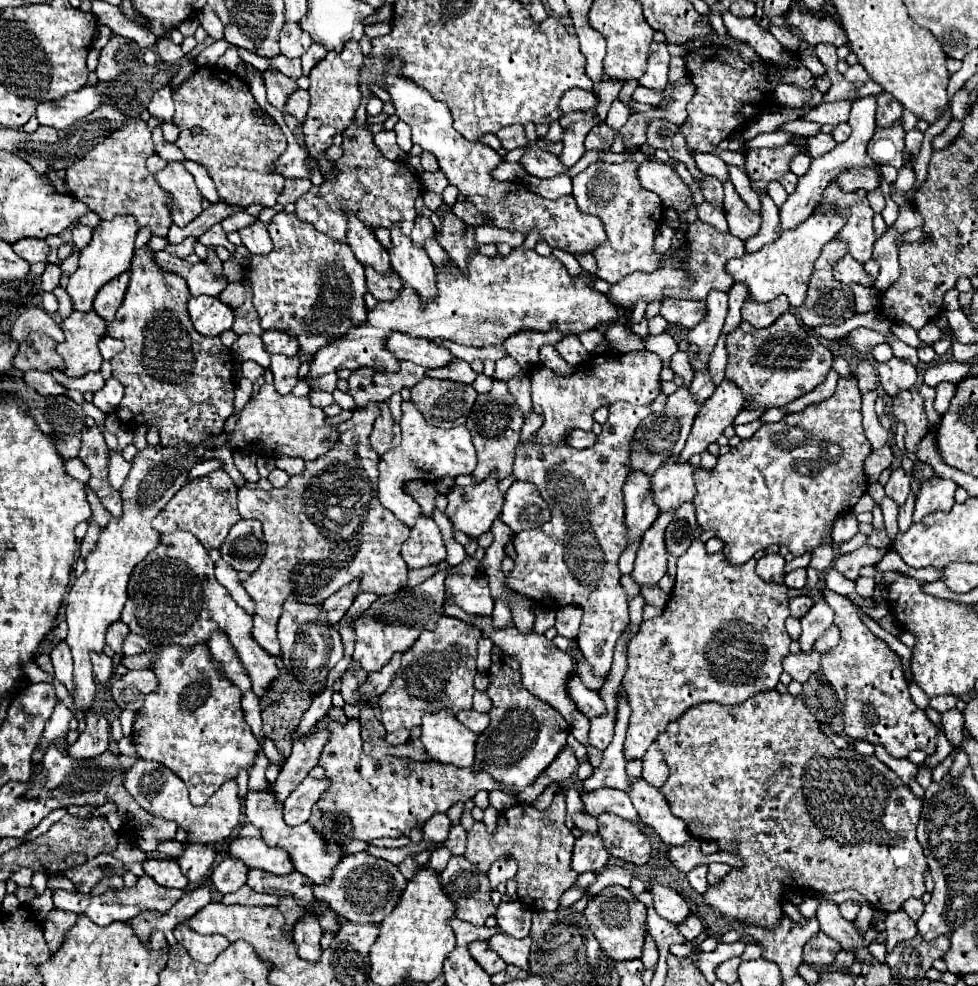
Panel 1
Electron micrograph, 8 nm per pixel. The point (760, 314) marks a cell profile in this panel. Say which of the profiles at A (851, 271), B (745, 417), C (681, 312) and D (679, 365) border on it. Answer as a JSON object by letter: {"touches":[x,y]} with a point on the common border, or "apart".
{"A":"apart","B":"apart","C":"apart","D":"apart"}

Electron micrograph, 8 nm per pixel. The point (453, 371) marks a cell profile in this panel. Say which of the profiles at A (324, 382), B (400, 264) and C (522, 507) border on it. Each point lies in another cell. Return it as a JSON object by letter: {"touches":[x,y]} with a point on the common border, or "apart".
{"A":"apart","B":"apart","C":"apart"}

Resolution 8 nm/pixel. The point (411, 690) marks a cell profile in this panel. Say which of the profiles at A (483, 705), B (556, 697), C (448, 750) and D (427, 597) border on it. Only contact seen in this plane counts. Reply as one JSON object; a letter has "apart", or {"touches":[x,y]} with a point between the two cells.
{"A":{"touches":[472,699]},"B":{"touches":[464,621]},"C":{"touches":[437,711]},"D":{"touches":[424,631]}}

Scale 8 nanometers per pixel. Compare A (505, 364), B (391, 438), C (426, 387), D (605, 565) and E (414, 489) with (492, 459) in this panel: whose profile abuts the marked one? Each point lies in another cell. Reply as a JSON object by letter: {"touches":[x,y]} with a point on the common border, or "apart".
{"A":{"touches":[500,380]},"B":"apart","C":{"touches":[471,408]},"D":{"touches":[514,458]},"E":"apart"}

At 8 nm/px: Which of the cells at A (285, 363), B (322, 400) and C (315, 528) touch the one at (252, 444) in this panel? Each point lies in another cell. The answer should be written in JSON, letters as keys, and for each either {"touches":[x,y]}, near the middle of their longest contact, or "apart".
{"A":{"touches":[278,391]},"B":{"touches":[313,404]},"C":{"touches":[330,449]}}

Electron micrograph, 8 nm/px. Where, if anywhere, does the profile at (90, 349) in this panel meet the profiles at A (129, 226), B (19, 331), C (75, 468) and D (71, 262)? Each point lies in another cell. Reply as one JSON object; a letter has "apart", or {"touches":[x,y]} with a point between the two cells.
{"A":{"touches":[82,311]},"B":{"touches":[63,333]},"C":"apart","D":"apart"}

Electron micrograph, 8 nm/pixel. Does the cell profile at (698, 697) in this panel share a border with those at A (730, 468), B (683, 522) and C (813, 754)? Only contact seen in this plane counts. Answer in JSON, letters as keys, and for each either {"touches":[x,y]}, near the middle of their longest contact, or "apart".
{"A":{"touches":[734,565]},"B":{"touches":[686,549]},"C":{"touches":[711,701]}}

